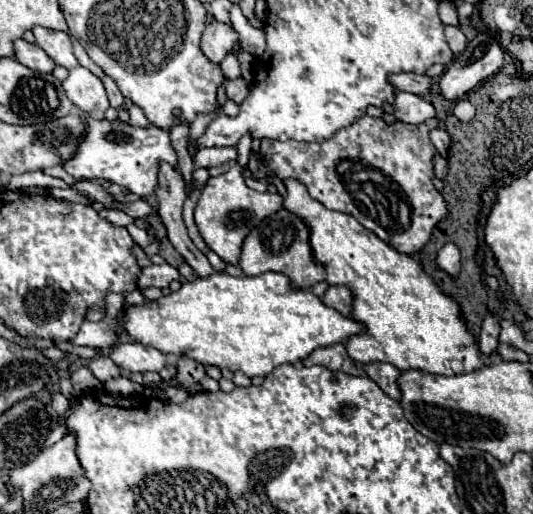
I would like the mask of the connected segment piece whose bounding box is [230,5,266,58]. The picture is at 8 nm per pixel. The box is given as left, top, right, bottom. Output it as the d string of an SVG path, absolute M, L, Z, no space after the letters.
M238 5L232 6L230 20L238 33L238 42L241 49L247 51L255 58L261 57L266 49L264 32L251 27Z

